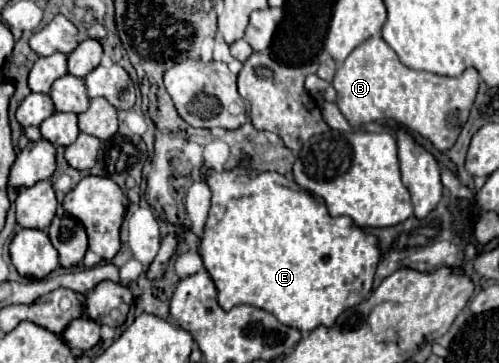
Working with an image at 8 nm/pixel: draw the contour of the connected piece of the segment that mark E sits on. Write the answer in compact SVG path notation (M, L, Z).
M242 156L232 170L206 170L206 184L212 192L212 200L200 236L200 256L216 284L216 300L224 310L236 304L256 306L274 314L284 326L310 332L318 326L330 328L336 316L372 292L372 278L380 260L376 240L372 240L372 234L356 228L346 216L332 218L322 198L278 172L256 174L250 168L250 156Z

